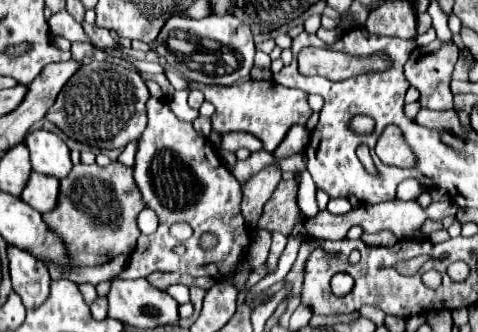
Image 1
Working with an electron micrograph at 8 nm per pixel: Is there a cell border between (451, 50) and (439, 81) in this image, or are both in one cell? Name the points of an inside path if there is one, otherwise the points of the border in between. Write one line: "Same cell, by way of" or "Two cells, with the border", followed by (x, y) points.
Same cell, by way of (443, 65)

